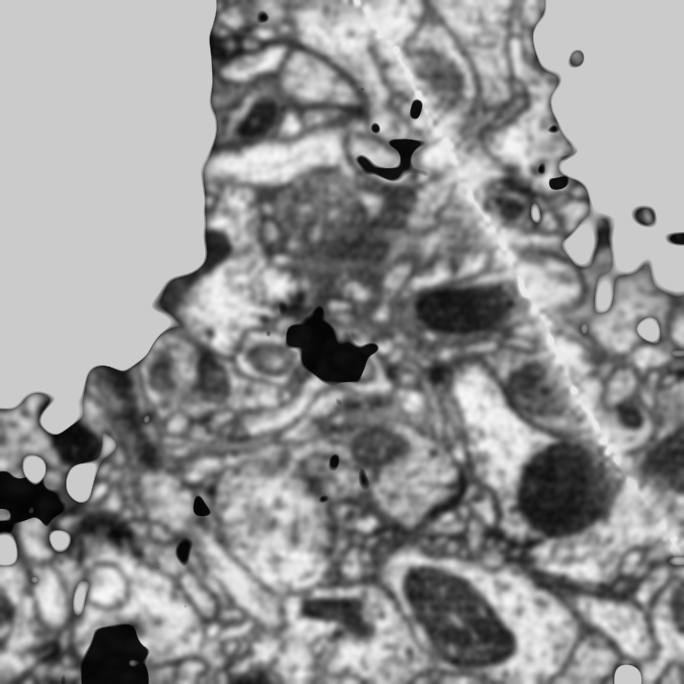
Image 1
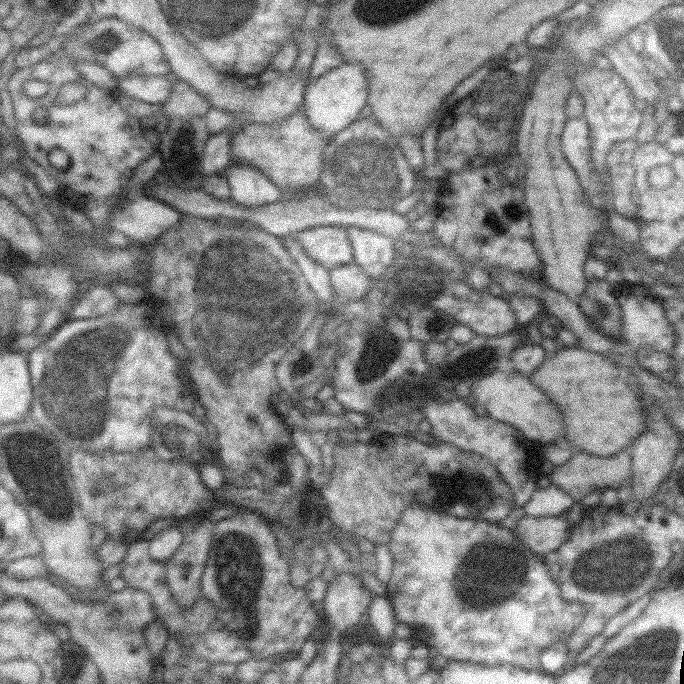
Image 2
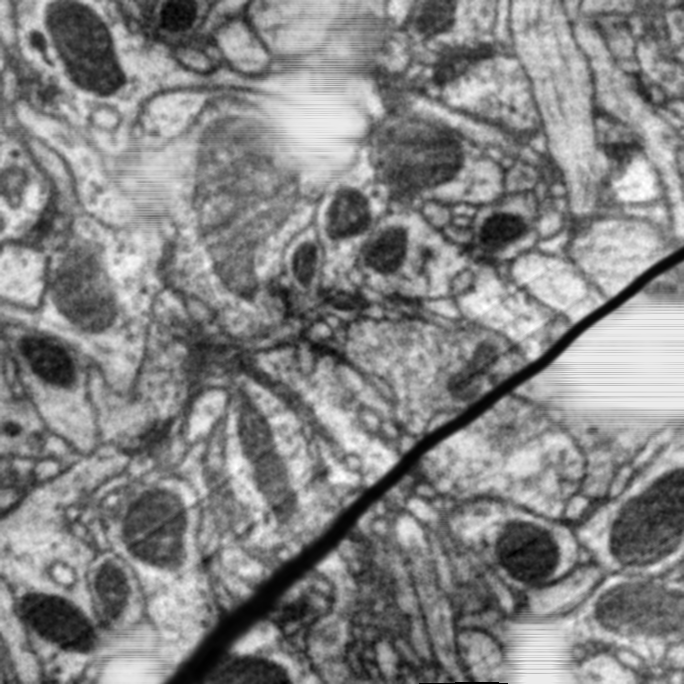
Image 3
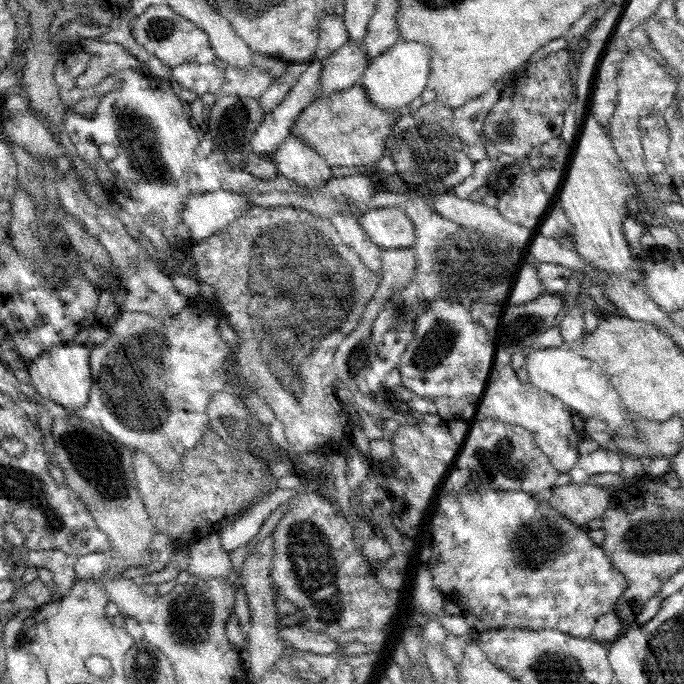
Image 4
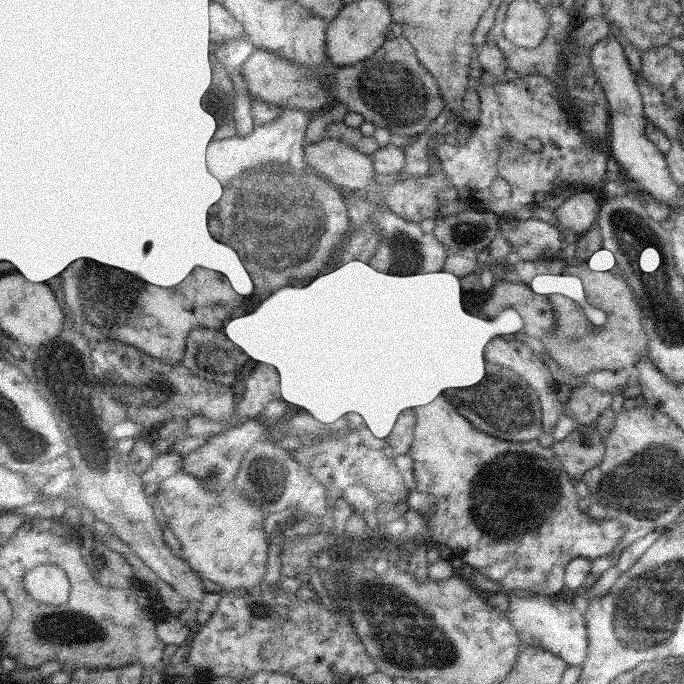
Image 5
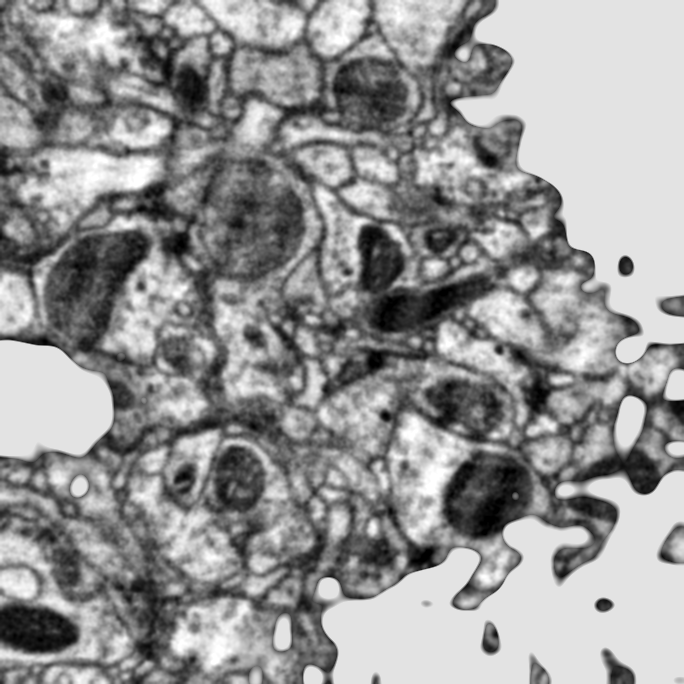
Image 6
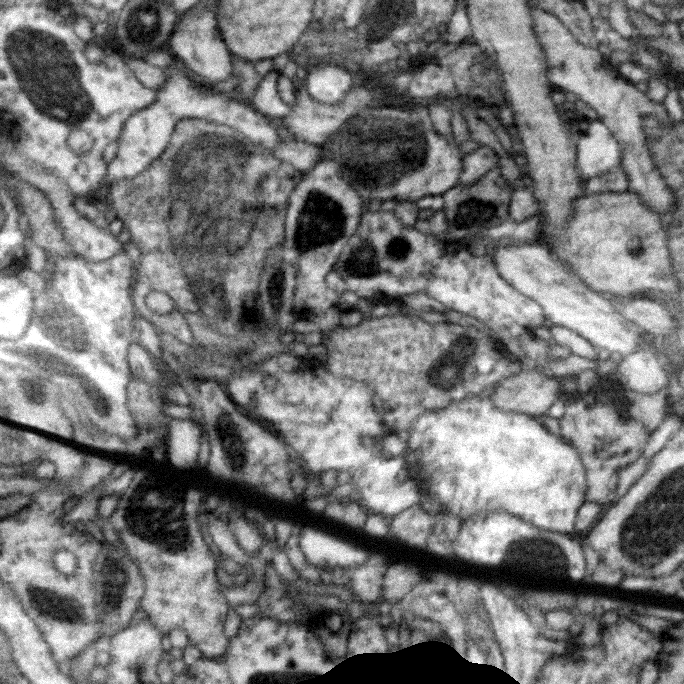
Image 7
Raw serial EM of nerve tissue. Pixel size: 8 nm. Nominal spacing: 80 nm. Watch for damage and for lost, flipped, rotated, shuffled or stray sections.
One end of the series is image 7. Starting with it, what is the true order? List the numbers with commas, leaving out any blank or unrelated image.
7, 3, 4, 2, 6, 5, 1

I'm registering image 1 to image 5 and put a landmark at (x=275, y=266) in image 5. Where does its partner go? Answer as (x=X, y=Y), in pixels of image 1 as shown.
(x=324, y=263)

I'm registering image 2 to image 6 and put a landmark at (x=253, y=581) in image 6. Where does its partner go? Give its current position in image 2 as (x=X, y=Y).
(x=257, y=667)

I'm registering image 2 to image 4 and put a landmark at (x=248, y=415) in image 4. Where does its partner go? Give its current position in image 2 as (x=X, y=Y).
(x=182, y=424)

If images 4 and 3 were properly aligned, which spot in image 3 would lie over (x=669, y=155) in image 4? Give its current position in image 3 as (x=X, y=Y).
(x=636, y=53)

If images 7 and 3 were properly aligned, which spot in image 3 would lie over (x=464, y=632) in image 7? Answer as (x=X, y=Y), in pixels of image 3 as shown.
(x=434, y=658)

